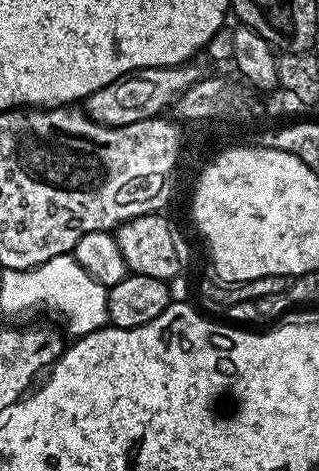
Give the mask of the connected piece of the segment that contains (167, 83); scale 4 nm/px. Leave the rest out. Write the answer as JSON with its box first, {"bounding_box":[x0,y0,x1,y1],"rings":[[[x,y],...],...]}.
{"bounding_box":[84,65,200,127],"rings":[[[194,65],[144,69],[112,81],[104,85],[104,89],[96,89],[96,93],[84,101],[84,110],[91,119],[105,127],[123,127],[145,119],[157,119],[199,78],[200,72]]]}

